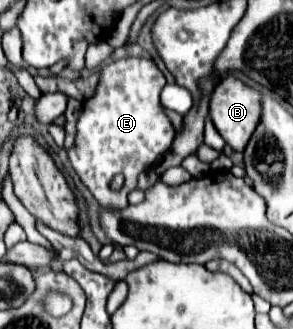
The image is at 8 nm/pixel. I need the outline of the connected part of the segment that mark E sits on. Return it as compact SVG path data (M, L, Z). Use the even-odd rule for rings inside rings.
M124 58L116 60L110 64L102 64L98 68L100 72L100 84L94 92L92 98L84 102L80 120L78 120L78 134L76 134L76 144L68 150L70 162L82 182L88 186L88 190L94 194L94 198L106 206L106 208L126 208L128 206L128 192L136 188L136 178L140 172L146 172L172 144L174 140L174 126L170 118L162 112L160 104L160 92L166 84L164 74L158 70L154 60L150 58ZM116 174L124 174L124 184L120 190L112 190L110 182Z

